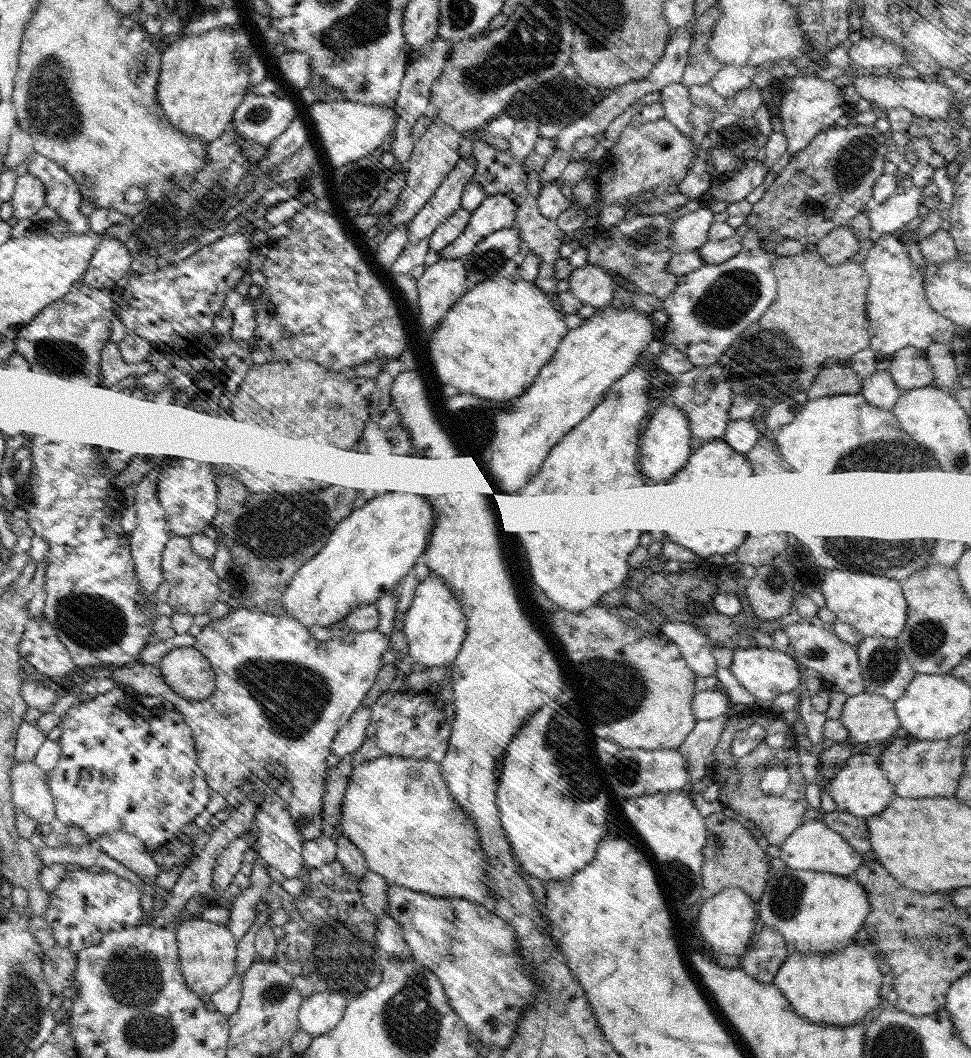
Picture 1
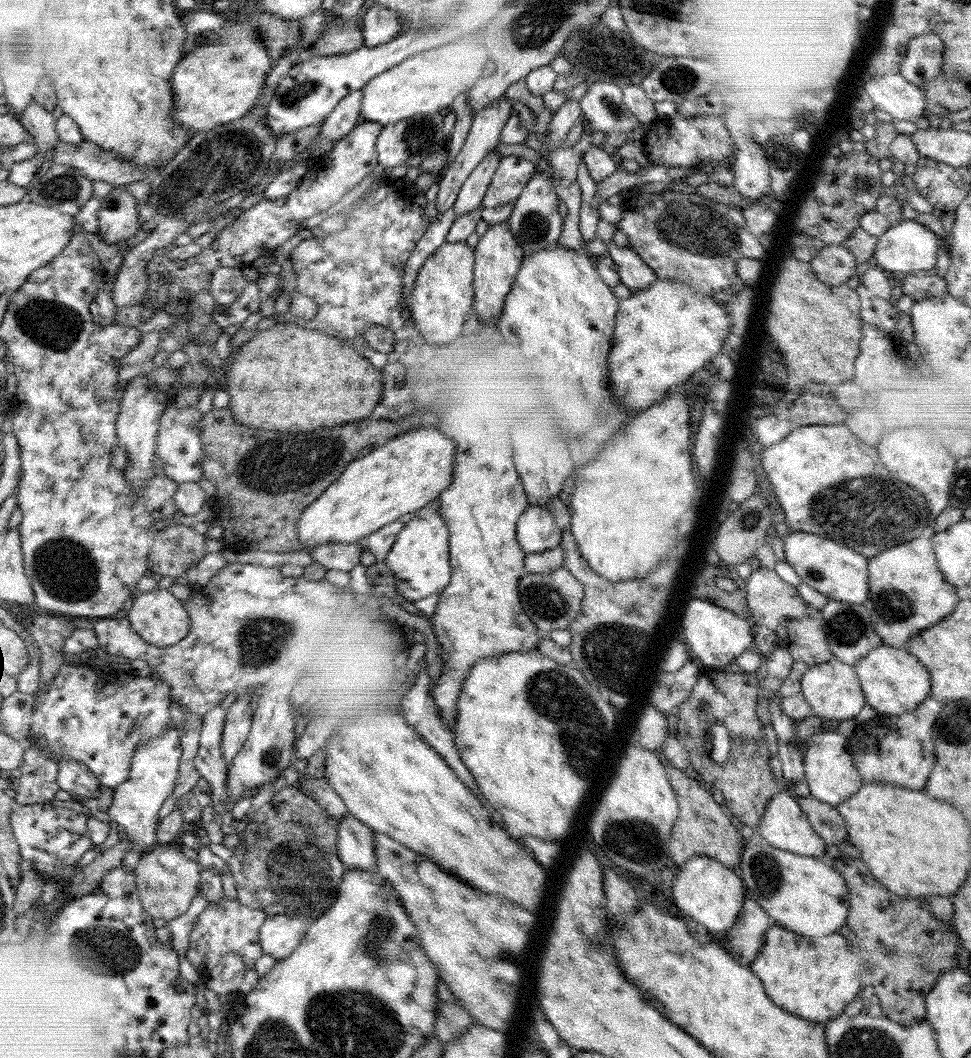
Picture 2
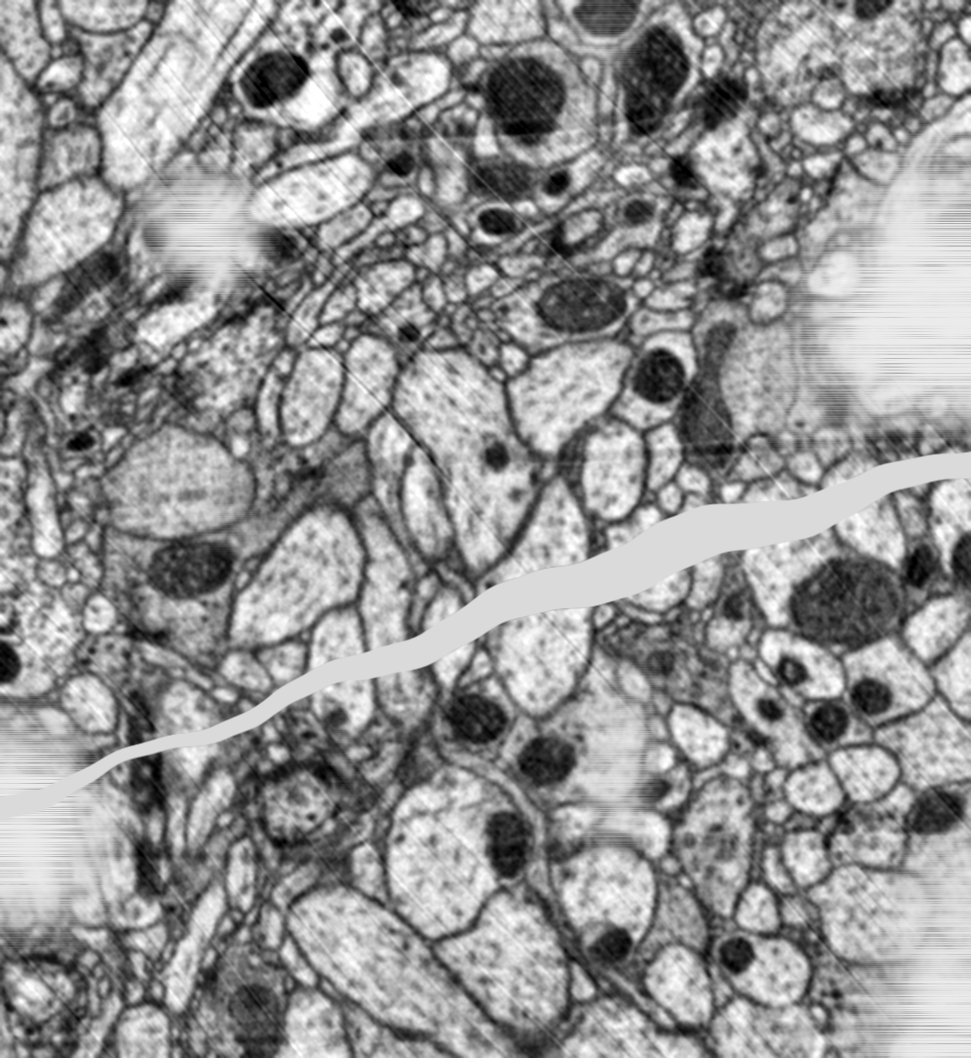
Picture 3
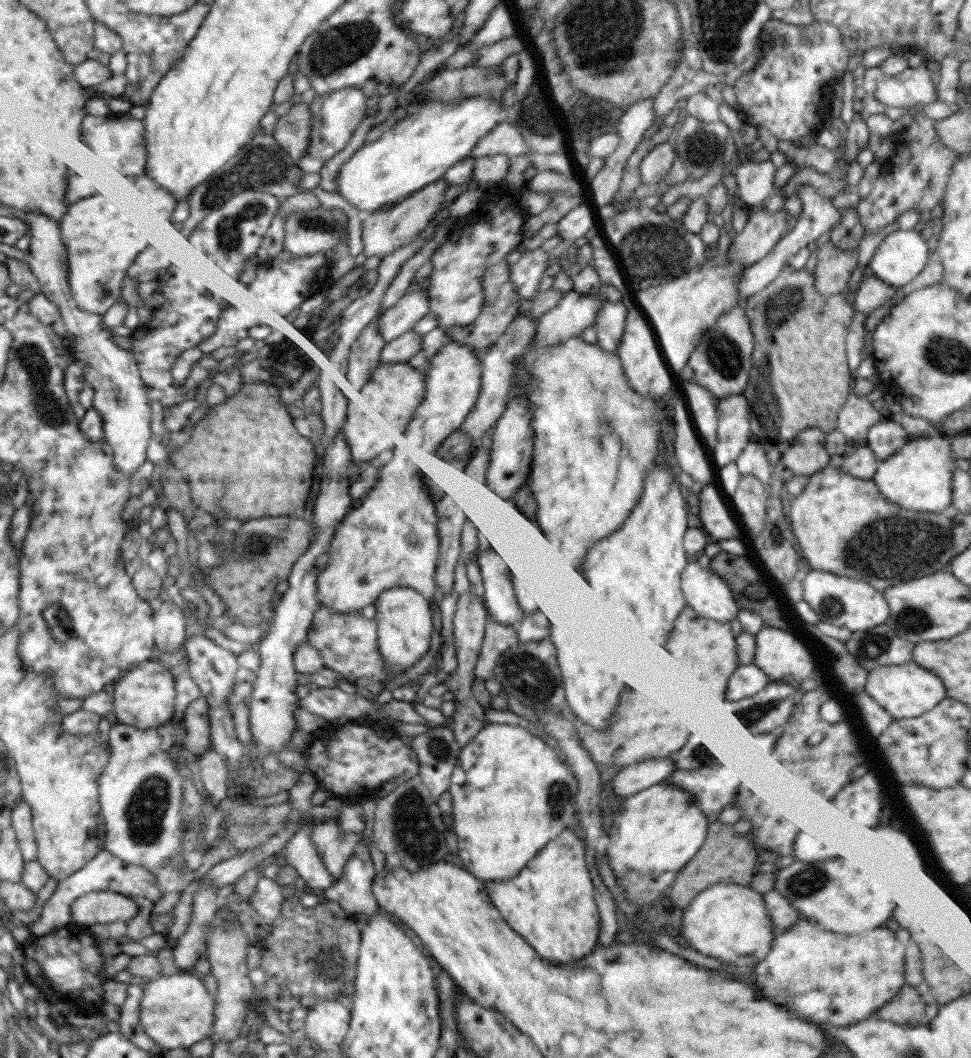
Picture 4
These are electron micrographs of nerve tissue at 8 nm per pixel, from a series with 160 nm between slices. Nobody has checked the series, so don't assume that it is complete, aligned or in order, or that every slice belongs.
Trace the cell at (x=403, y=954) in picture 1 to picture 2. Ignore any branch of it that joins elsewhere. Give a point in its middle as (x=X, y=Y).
(x=356, y=850)

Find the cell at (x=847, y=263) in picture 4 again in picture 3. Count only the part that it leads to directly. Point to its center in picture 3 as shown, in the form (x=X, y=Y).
(x=771, y=300)

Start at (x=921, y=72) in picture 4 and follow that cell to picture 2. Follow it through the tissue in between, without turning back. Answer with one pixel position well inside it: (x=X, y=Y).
(x=893, y=95)

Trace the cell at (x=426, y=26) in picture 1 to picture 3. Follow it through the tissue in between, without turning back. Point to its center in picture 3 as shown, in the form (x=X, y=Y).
(x=356, y=72)

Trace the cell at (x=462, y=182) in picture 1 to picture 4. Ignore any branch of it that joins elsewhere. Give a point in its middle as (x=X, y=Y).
(x=409, y=311)

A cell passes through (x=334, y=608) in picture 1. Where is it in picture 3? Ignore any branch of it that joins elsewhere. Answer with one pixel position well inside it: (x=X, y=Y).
(x=321, y=562)

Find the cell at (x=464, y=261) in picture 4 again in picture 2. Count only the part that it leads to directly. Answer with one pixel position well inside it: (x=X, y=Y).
(x=511, y=178)

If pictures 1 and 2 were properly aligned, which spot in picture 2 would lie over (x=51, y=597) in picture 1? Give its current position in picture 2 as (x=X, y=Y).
(x=25, y=539)

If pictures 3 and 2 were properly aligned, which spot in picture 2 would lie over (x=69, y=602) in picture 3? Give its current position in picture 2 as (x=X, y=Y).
(x=156, y=497)

